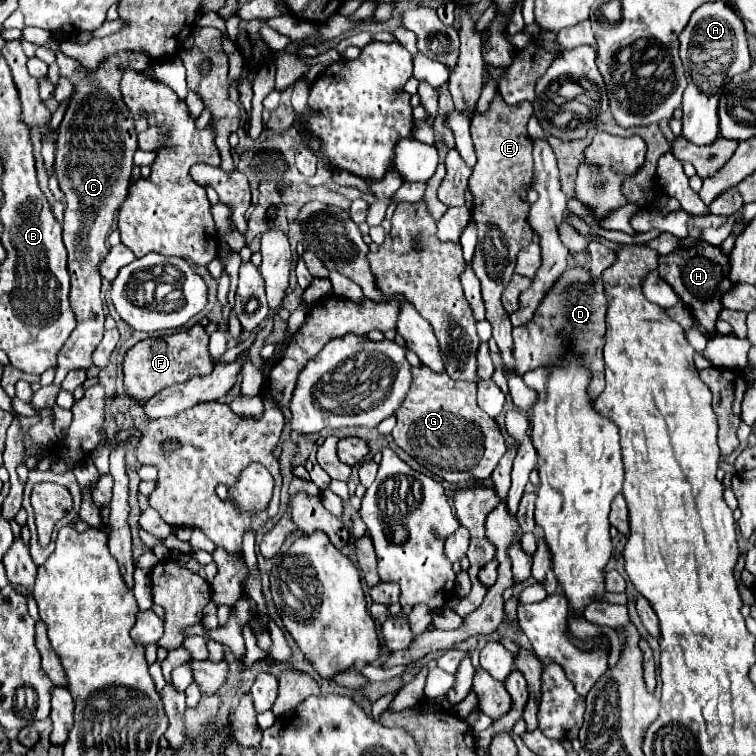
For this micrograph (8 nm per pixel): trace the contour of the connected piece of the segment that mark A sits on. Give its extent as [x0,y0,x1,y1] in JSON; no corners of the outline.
[680,1,752,145]

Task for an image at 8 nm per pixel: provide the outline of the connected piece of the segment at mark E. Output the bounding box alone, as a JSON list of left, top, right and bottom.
[470,93,534,371]

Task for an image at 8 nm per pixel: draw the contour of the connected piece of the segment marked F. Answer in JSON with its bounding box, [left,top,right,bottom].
[124,323,214,403]

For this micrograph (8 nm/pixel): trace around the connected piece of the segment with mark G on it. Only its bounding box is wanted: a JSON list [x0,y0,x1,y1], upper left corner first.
[392,367,506,483]

